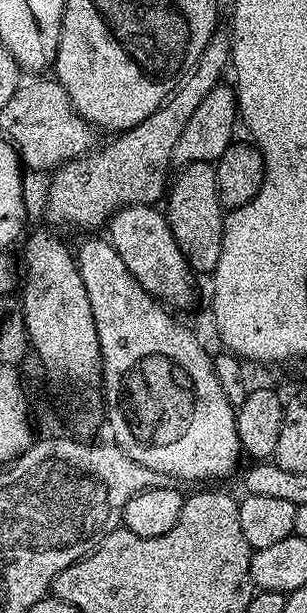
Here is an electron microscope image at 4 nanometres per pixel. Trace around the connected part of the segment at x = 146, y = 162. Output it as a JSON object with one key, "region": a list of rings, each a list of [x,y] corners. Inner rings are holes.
{"region":[[[215,35],[211,37],[209,43],[200,51],[200,59],[192,63],[192,67],[182,76],[177,89],[166,99],[166,103],[160,106],[148,119],[144,119],[136,127],[119,132],[115,141],[108,145],[95,148],[86,153],[83,157],[73,157],[71,161],[65,161],[53,170],[50,181],[50,190],[46,193],[46,217],[51,221],[49,224],[55,230],[62,229],[90,229],[86,231],[98,231],[107,224],[110,216],[116,210],[123,209],[126,205],[154,205],[163,200],[168,189],[168,178],[172,173],[174,165],[174,148],[176,143],[180,143],[180,135],[184,132],[184,123],[192,119],[196,107],[200,107],[200,102],[227,76],[232,65],[232,41],[229,36],[221,37]]]}

